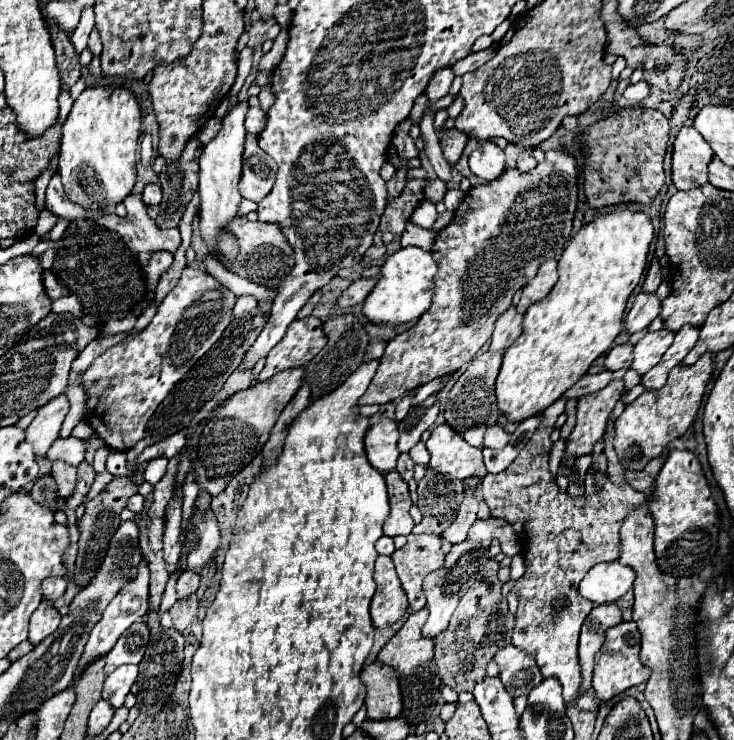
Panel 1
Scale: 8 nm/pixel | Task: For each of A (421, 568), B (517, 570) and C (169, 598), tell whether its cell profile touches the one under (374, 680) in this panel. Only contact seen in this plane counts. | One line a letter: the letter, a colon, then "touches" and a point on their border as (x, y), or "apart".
A: apart
B: apart
C: apart

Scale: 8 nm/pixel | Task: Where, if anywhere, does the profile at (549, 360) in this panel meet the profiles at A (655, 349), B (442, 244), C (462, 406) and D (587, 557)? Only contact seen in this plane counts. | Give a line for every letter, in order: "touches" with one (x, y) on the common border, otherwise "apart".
A: apart
B: touches (564, 248)
C: touches (495, 381)
D: touches (551, 403)

